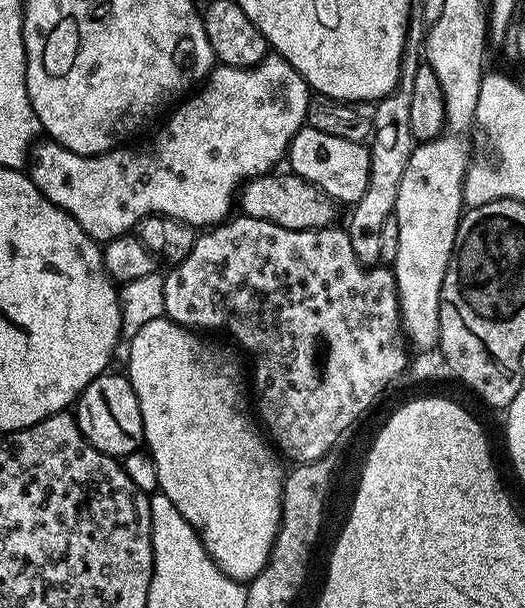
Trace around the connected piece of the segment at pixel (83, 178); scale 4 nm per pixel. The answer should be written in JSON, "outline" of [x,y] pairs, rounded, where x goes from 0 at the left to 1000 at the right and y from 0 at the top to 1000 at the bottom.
{"outline":[[[510,89],[486,112],[444,112],[432,105],[410,110],[371,151],[377,153],[364,164],[349,163],[349,171],[330,179],[324,199],[280,243],[223,240],[187,257],[149,257],[105,234],[67,235],[53,258],[59,299],[189,398],[238,388],[263,363],[295,352],[326,355],[371,378],[421,368],[440,354],[438,340],[448,340],[457,304],[482,289],[505,289],[528,278],[522,275],[530,262],[547,255],[556,227],[583,204],[594,148],[547,99]]]}

